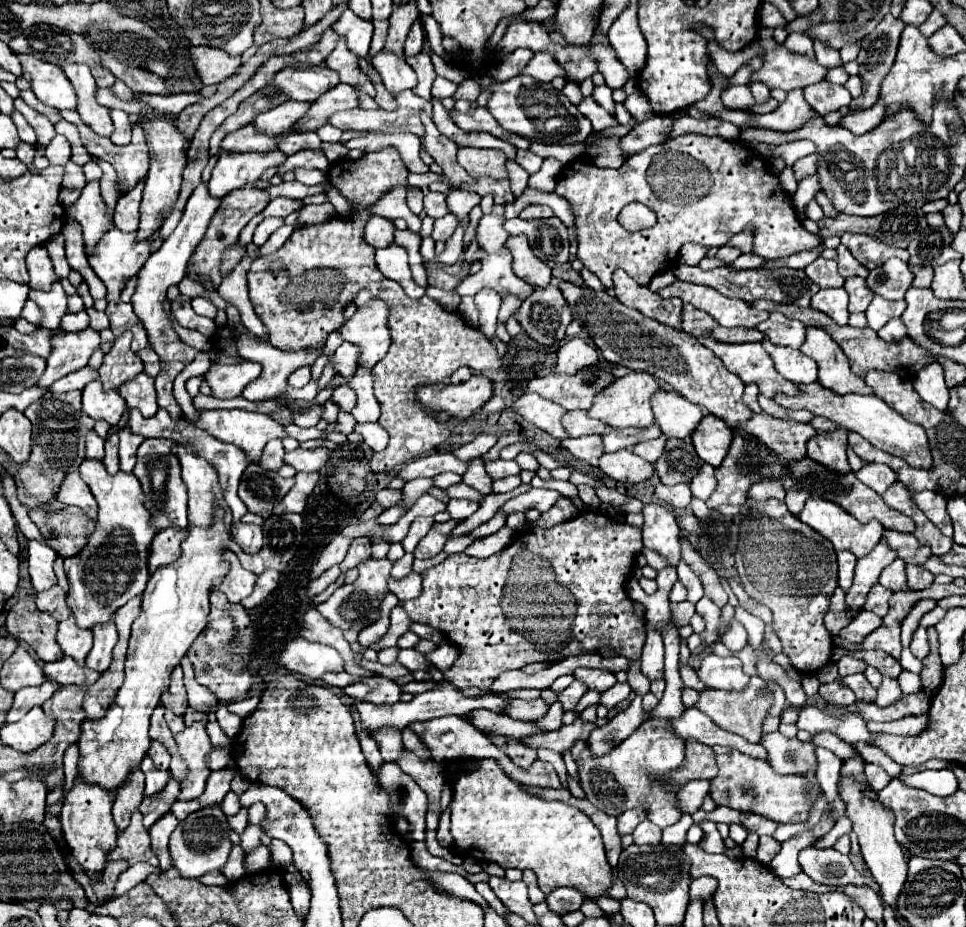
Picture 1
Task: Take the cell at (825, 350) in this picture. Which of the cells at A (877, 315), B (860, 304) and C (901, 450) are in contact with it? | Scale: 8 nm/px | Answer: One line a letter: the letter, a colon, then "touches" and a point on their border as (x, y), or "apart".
A: apart
B: apart
C: touches (842, 394)

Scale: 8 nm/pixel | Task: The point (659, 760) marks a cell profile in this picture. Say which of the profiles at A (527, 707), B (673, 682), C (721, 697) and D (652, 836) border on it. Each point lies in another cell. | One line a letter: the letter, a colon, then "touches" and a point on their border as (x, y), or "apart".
A: apart
B: touches (659, 717)
C: apart
D: touches (654, 823)

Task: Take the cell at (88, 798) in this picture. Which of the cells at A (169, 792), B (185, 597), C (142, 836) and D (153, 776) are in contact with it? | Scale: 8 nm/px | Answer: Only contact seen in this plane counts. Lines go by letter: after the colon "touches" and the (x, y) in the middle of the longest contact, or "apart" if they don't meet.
A: apart
B: touches (94, 785)
C: touches (113, 848)
D: apart

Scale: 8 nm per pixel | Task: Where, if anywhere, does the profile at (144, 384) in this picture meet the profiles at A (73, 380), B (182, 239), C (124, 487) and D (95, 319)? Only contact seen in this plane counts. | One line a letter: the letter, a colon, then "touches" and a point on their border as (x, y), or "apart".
A: apart
B: touches (155, 393)
C: apart
D: apart

